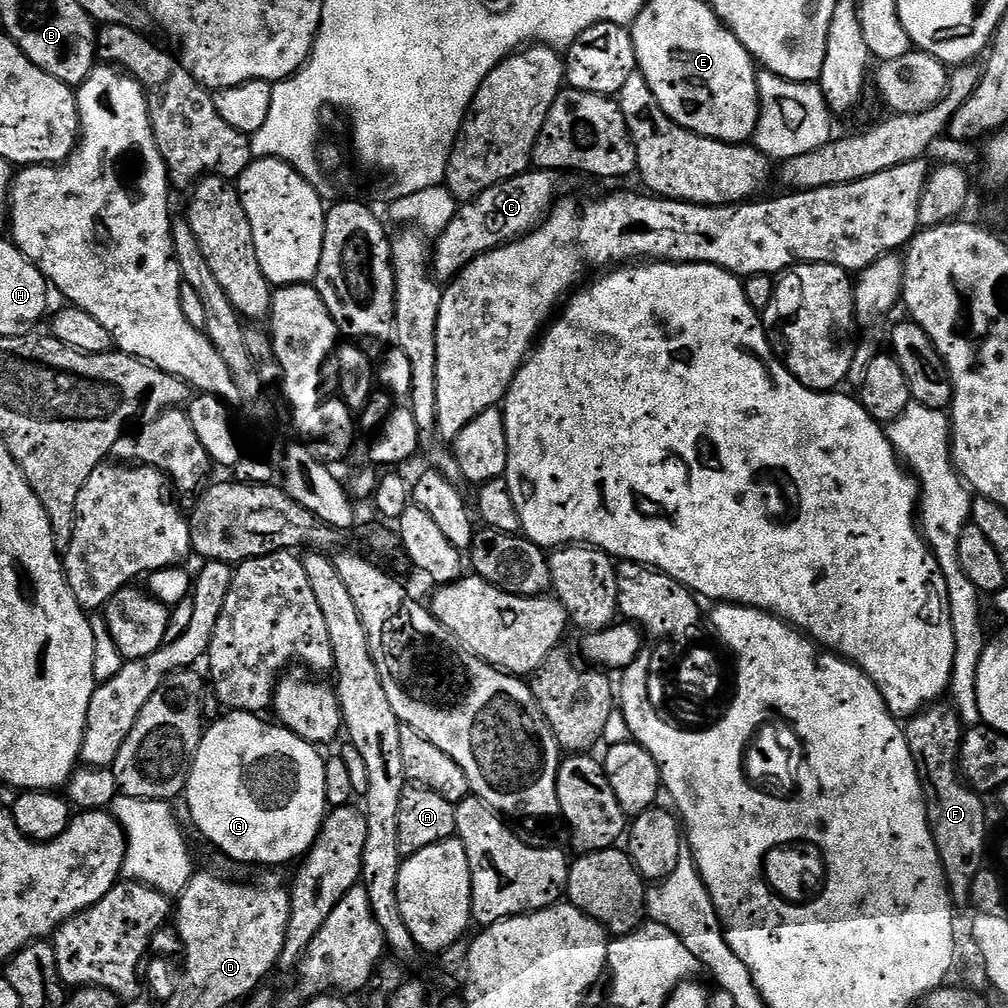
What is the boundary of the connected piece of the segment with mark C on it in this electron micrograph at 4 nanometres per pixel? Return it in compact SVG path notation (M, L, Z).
M529 170L490 186L490 190L482 190L478 198L463 201L457 207L454 218L450 219L450 224L435 237L436 248L434 244L430 252L430 267L437 281L450 282L457 272L461 272L483 252L531 232L564 192L564 180L566 176L563 172Z

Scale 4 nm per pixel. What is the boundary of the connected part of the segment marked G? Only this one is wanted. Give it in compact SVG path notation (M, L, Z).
M229 711L224 715L228 716L205 727L188 775L188 812L197 830L216 847L217 853L244 866L299 861L311 850L330 808L326 798L326 760L320 757L321 749L298 738L289 728L276 722L267 724L251 712Z

